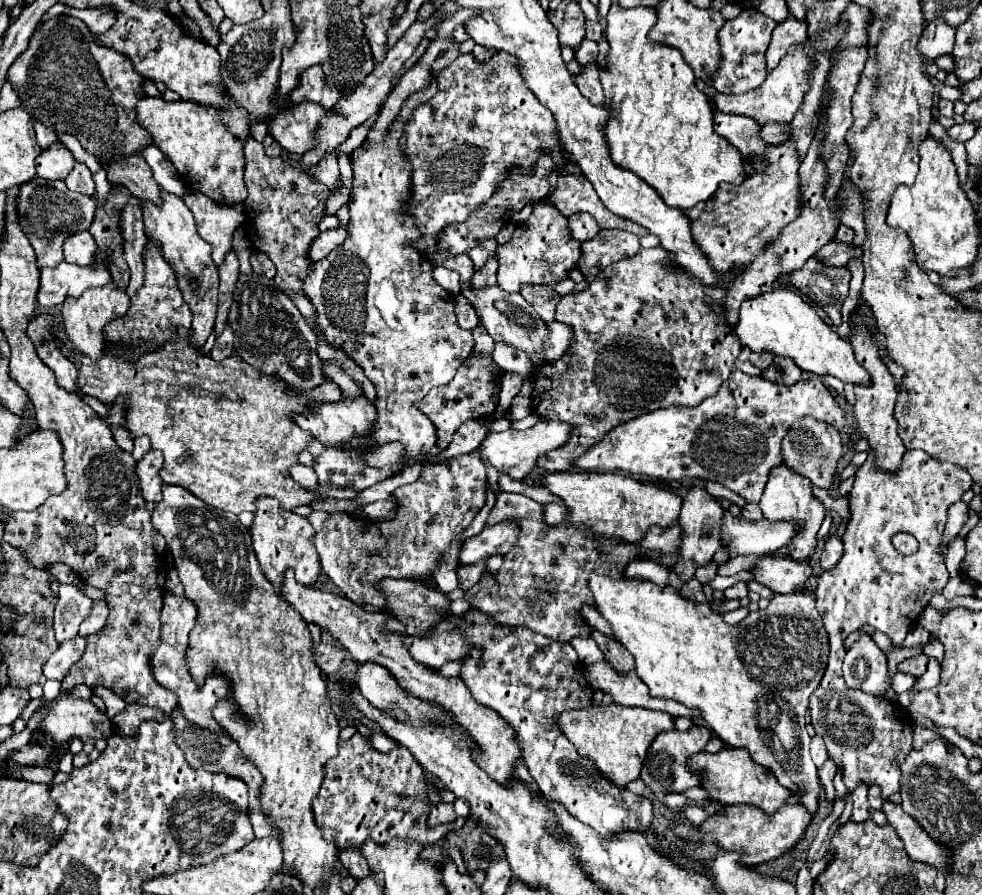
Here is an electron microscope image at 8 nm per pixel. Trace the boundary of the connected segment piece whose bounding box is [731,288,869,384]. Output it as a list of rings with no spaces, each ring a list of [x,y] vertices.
[[[775,288],[743,302],[739,322],[731,326],[731,332],[737,334],[741,344],[749,346],[753,352],[761,352],[763,348],[775,356],[789,356],[805,372],[831,374],[853,384],[869,384],[869,372],[861,366],[861,362],[857,362],[851,342],[839,338],[839,334],[813,307],[789,288]]]

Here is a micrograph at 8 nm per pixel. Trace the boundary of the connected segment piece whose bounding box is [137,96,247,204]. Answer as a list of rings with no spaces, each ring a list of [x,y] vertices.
[[[145,96],[137,102],[137,122],[149,128],[153,144],[173,162],[187,186],[197,188],[219,204],[243,202],[247,196],[243,142],[221,126],[215,108],[199,106],[197,112],[193,112],[191,106],[193,102],[167,102],[163,98]]]

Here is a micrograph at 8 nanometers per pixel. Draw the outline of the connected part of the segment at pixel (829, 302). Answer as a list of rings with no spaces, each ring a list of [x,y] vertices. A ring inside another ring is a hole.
[[[817,256],[809,258],[803,268],[787,274],[783,282],[795,286],[809,296],[819,308],[827,312],[831,324],[837,328],[841,320],[841,306],[849,294],[851,272],[845,266],[827,266]]]

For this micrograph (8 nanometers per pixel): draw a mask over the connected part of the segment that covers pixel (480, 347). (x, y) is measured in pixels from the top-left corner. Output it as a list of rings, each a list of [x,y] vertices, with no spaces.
[[[479,322],[477,328],[473,328],[473,338],[475,338],[475,346],[473,346],[473,354],[481,352],[481,356],[491,356],[495,350],[495,340],[489,336],[489,332],[485,332],[485,326]]]

